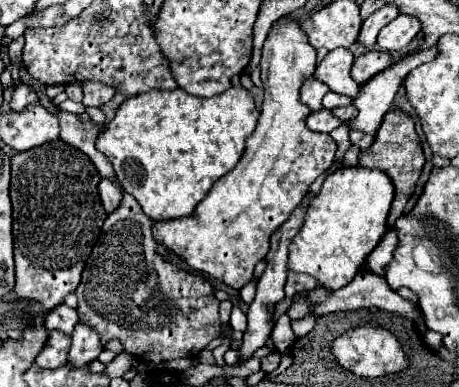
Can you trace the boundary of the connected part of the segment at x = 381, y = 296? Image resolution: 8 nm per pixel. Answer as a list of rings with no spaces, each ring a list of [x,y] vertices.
[[[357,273],[357,277],[355,277],[349,285],[345,285],[345,287],[341,287],[341,289],[337,289],[337,291],[331,291],[331,297],[329,297],[325,303],[321,303],[319,307],[315,307],[315,309],[309,309],[309,305],[307,305],[305,301],[295,303],[295,305],[289,309],[289,317],[291,317],[291,319],[299,319],[299,317],[303,317],[303,315],[307,315],[307,313],[327,315],[327,313],[331,313],[331,311],[355,311],[355,309],[367,309],[367,307],[377,307],[377,309],[381,309],[381,311],[395,313],[395,315],[399,315],[399,317],[405,317],[405,319],[415,321],[417,325],[419,325],[419,319],[421,319],[421,309],[419,309],[419,305],[413,303],[413,301],[409,301],[409,299],[403,299],[397,291],[393,291],[393,289],[387,285],[387,281],[385,281],[381,275],[375,275],[375,273]]]

